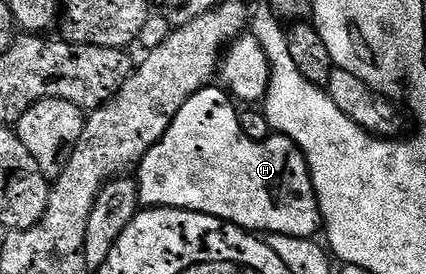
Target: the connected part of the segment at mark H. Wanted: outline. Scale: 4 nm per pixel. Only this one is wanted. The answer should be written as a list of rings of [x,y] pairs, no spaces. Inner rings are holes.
[[[210,83],[191,95],[191,99],[179,107],[179,115],[171,119],[171,127],[167,127],[163,139],[159,139],[159,143],[155,143],[141,160],[136,170],[138,173],[135,173],[141,205],[211,215],[258,235],[278,233],[316,238],[322,228],[321,208],[303,151],[291,138],[280,135],[271,135],[265,141],[247,139],[247,135],[243,135],[243,127],[239,127],[238,106],[224,88],[216,89],[215,86]]]

